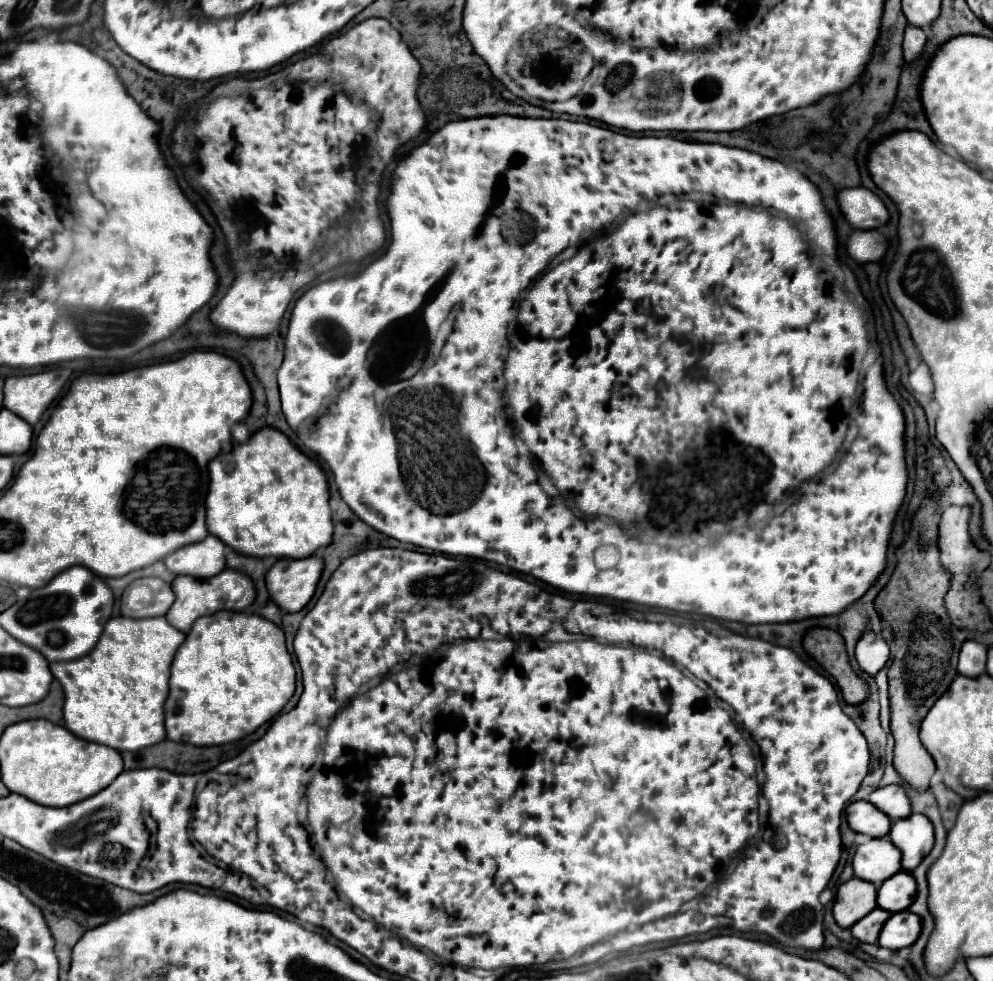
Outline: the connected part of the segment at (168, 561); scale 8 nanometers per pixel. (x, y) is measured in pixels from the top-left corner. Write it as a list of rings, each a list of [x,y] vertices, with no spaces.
[[[207,536],[203,542],[189,544],[171,552],[165,558],[165,566],[173,574],[185,574],[193,578],[209,578],[225,570],[225,544],[215,536]]]

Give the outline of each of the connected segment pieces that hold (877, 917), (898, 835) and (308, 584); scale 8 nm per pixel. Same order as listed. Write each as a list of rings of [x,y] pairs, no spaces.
[[[875,908],[873,912],[869,912],[861,922],[853,924],[851,934],[859,940],[859,942],[867,942],[867,944],[875,944],[877,936],[885,924],[885,920],[891,916],[891,912],[885,912],[881,908]]]
[[[911,814],[891,826],[889,838],[901,850],[901,868],[913,872],[933,848],[933,824],[927,816]]]
[[[319,556],[303,560],[277,560],[267,572],[269,598],[283,612],[299,612],[315,594],[321,570],[323,560]]]

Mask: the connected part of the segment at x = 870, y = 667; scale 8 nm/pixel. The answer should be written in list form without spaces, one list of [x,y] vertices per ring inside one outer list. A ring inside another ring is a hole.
[[[869,630],[857,642],[855,656],[857,656],[861,670],[867,672],[869,676],[875,676],[885,666],[885,662],[889,660],[889,646],[879,634],[873,634]]]

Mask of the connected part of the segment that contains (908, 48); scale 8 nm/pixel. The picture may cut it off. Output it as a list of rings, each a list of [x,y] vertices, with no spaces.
[[[909,26],[905,30],[905,40],[903,40],[903,52],[905,52],[905,62],[915,62],[923,50],[925,50],[925,42],[927,42],[927,34],[921,28],[913,28]]]

